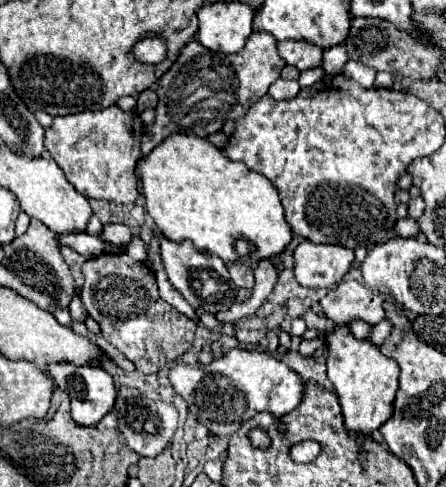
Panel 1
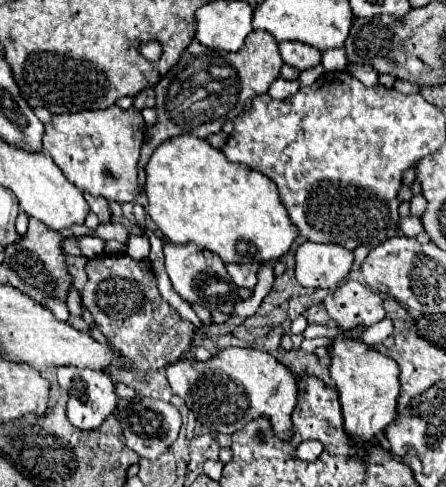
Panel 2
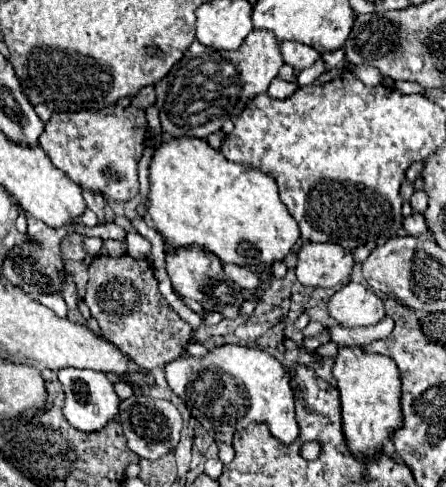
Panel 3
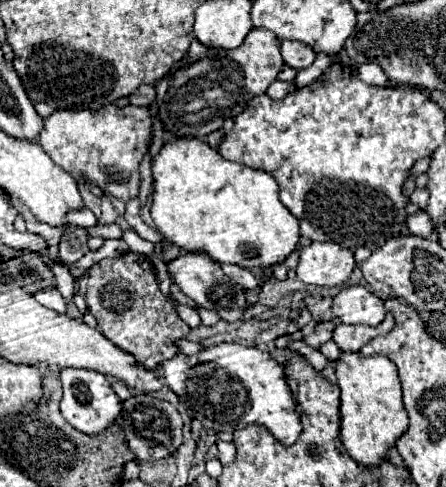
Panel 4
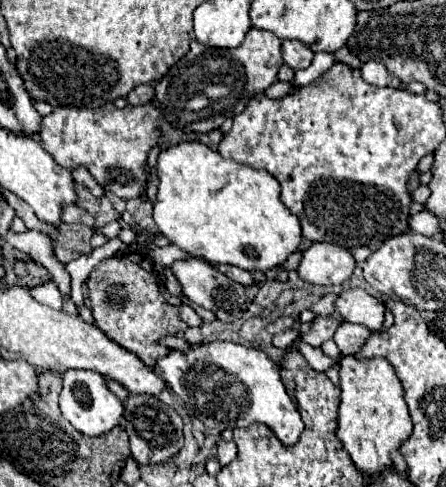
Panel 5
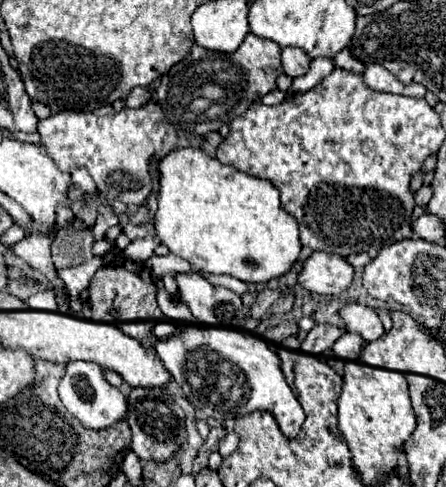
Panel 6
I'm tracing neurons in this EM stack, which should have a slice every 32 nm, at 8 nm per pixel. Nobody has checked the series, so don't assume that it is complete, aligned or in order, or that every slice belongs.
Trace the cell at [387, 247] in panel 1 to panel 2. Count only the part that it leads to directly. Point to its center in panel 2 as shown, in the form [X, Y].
[420, 276]

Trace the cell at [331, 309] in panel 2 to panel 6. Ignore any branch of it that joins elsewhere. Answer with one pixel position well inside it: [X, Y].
[361, 319]

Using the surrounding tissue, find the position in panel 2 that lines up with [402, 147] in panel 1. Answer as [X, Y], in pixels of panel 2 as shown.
[402, 147]

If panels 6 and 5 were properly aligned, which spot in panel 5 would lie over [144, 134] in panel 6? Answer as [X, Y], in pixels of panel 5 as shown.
[144, 131]

